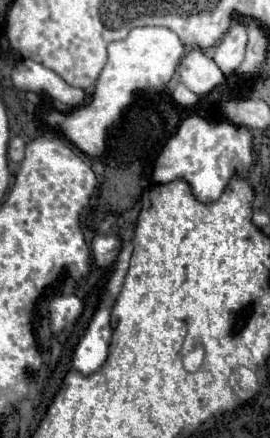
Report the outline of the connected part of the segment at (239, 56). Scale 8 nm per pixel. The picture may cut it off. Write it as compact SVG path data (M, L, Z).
M235 23L221 39L221 43L213 47L211 57L223 71L233 71L243 63L245 47L247 47L247 27L243 23Z

